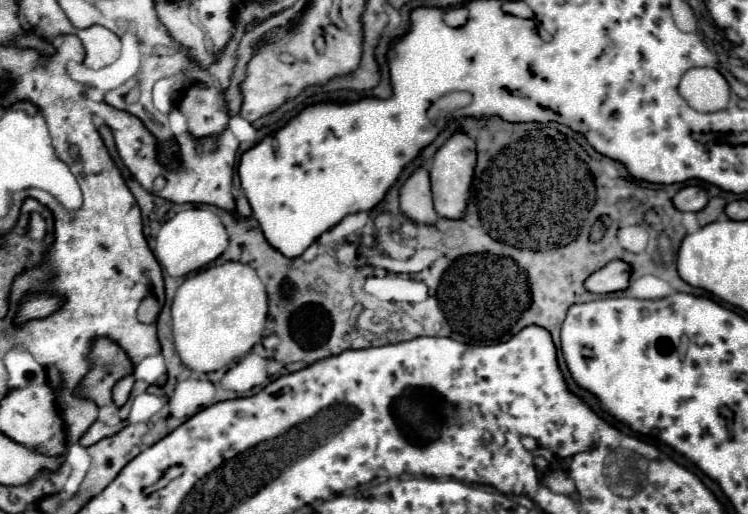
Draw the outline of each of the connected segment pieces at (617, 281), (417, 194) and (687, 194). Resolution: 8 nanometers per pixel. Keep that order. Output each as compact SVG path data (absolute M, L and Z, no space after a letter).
M611 260L607 266L601 270L593 272L585 286L589 292L595 294L609 294L609 292L619 292L629 286L629 264L623 260Z
M427 164L415 168L415 172L405 180L405 184L399 190L399 200L401 200L401 212L407 218L421 224L435 224L439 216L433 208Z
M685 186L673 196L673 204L681 212L699 212L707 206L709 196L701 186Z

